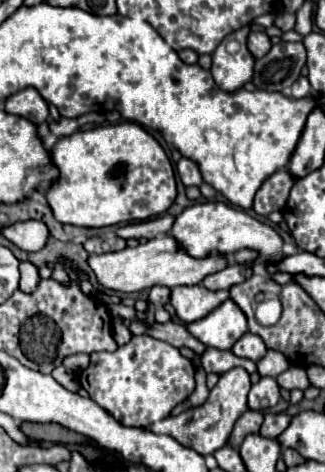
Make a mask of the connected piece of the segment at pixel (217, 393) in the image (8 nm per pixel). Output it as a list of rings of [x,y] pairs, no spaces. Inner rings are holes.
[[[231,368],[219,376],[219,382],[211,390],[205,404],[201,404],[197,408],[189,408],[189,410],[181,412],[179,416],[169,416],[153,426],[147,426],[147,430],[155,432],[155,434],[167,434],[167,436],[175,438],[179,444],[193,448],[201,456],[213,454],[215,450],[219,450],[227,444],[227,438],[229,438],[237,418],[247,410],[249,388],[251,388],[251,382],[249,382],[247,370],[245,368]]]

